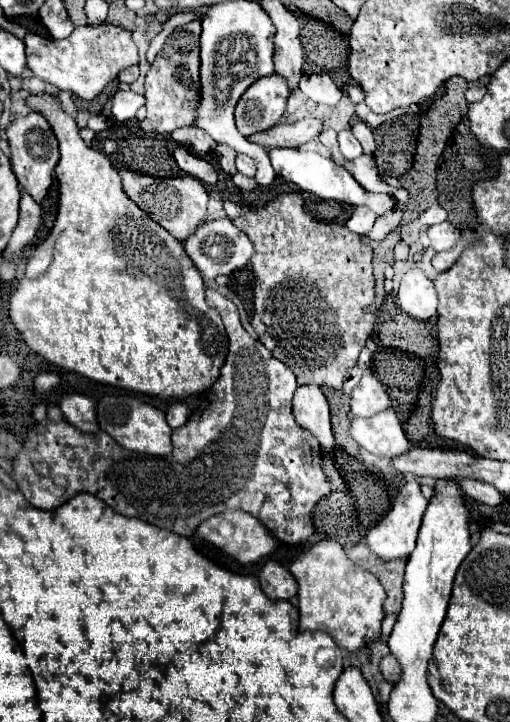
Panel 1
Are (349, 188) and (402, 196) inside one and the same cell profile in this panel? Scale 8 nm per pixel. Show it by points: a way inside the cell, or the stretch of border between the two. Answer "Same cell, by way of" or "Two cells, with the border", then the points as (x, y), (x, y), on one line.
Two cells, with the border (341, 165), (364, 190), (374, 194), (388, 194), (397, 203)

